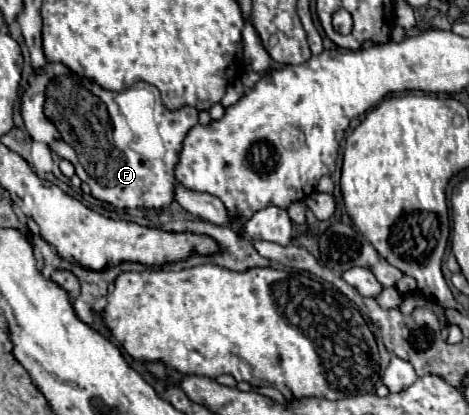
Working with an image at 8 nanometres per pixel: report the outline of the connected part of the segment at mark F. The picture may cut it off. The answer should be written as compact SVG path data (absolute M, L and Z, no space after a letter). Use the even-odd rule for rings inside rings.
M46 63L34 73L34 81L30 81L24 89L20 113L28 135L34 141L50 145L50 151L54 151L56 157L70 161L76 167L76 175L90 185L96 199L124 209L164 209L174 201L174 167L178 165L186 133L198 123L198 111L194 107L182 107L176 111L166 109L160 101L160 91L150 83L136 83L136 89L148 89L156 95L156 123L160 133L164 133L164 157L150 159L130 147L120 149L116 143L110 147L106 133L114 125L108 113L108 103L104 101L108 93L104 93L104 89L90 79L72 73L64 63ZM44 79L48 81L46 89Z

